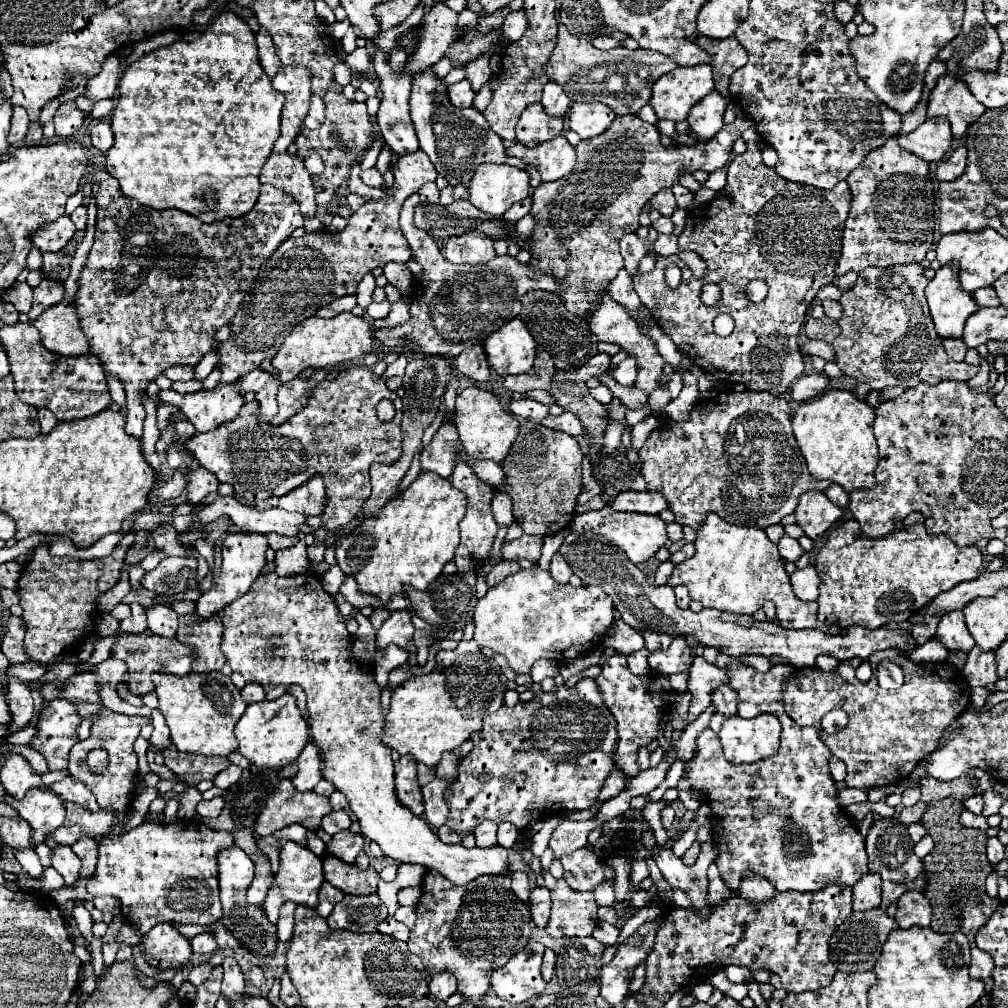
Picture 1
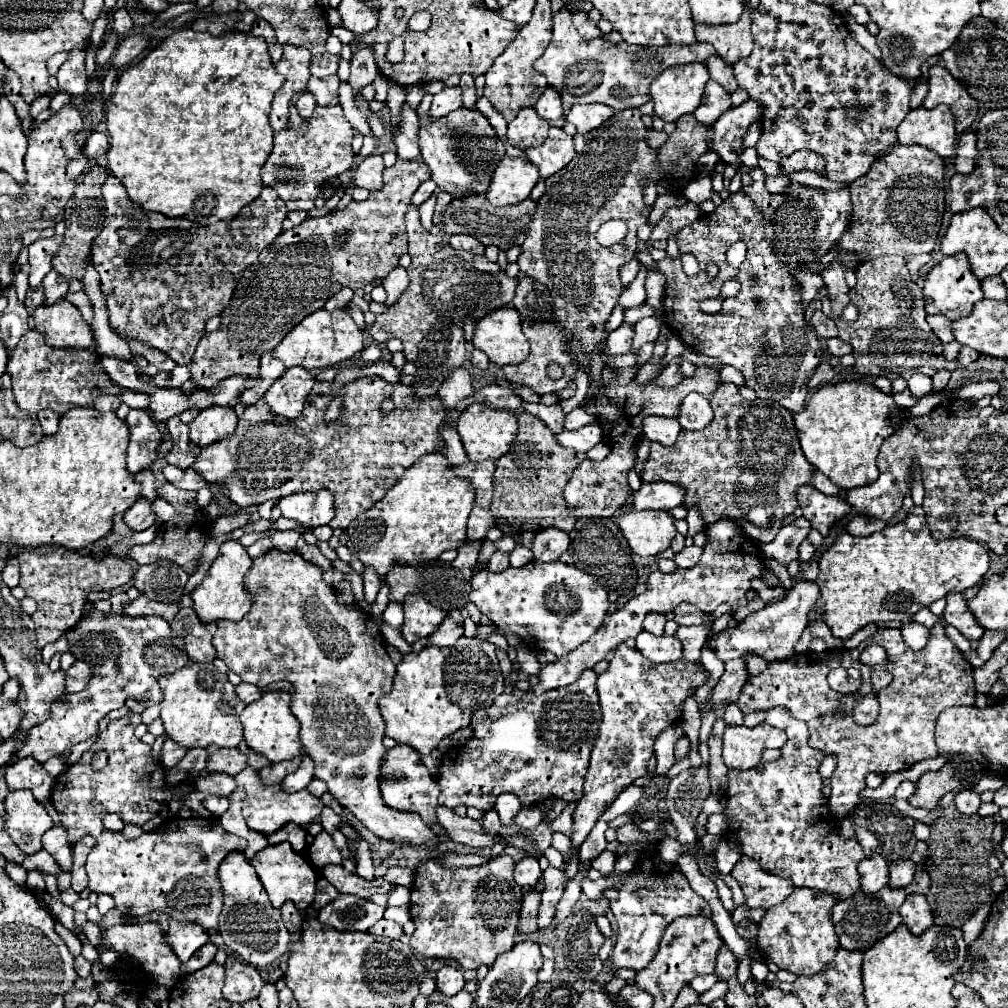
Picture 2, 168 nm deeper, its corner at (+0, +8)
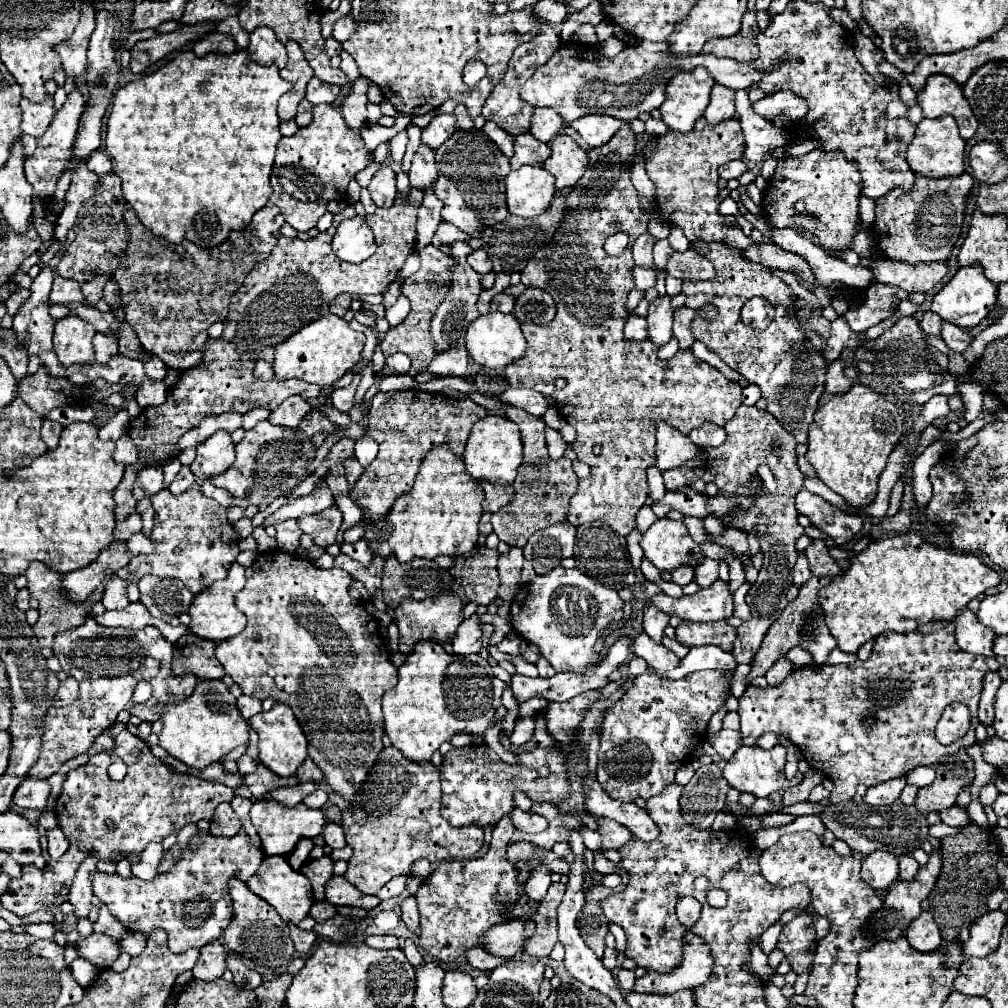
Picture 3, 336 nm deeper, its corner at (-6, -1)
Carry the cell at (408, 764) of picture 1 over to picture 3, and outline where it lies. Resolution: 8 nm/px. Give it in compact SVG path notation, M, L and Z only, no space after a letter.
M385 747L373 767L373 771L367 777L367 783L363 783L361 791L357 791L357 799L349 805L347 811L343 811L343 829L347 845L353 849L353 857L349 859L349 867L345 871L345 877L367 895L375 895L387 881L391 881L395 875L409 875L411 863L417 859L429 859L429 861L451 861L451 859L473 859L479 849L483 847L483 829L479 827L453 827L449 825L441 813L441 777L439 771L431 763L417 763L407 759L399 749Z

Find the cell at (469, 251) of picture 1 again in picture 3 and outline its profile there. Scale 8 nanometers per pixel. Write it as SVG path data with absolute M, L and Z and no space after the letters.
M477 249L477 251L471 251L469 257L467 257L467 263L481 275L489 273L491 271L491 259L487 257L487 253L483 249Z

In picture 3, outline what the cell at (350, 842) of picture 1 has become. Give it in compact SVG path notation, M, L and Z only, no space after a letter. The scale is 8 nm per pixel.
M323 855L321 859L309 859L301 867L301 873L305 873L309 877L309 881L313 883L315 901L325 899L325 883L333 875L333 859L329 855Z

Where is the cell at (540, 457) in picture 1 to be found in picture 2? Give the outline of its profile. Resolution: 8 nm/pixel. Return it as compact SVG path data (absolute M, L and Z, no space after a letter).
M517 410L515 416L519 434L509 452L497 460L491 512L495 520L505 520L517 532L537 532L549 526L569 532L577 518L573 518L565 506L563 488L579 464L575 450L557 444L553 432L537 416L525 410Z

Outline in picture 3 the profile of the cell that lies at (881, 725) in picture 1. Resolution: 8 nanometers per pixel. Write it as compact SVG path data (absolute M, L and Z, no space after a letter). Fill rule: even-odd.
M933 621L923 625L915 633L891 633L879 635L875 639L873 651L869 659L857 661L853 665L809 665L791 671L783 683L771 687L747 685L745 693L739 697L739 717L741 717L741 735L745 745L755 745L755 741L763 733L783 733L787 735L801 751L805 761L821 771L835 783L835 791L831 793L831 803L851 801L857 793L857 785L863 783L867 787L877 785L881 781L889 781L893 777L907 775L911 769L919 765L937 765L941 757L959 751L965 745L975 743L975 727L979 695L983 689L983 677L987 671L997 671L999 663L993 657L969 655L957 647L953 621ZM949 703L963 703L971 711L971 727L965 737L955 741L953 745L941 745L935 737L935 725ZM865 715L873 715L879 723L873 727L863 727L861 719Z

